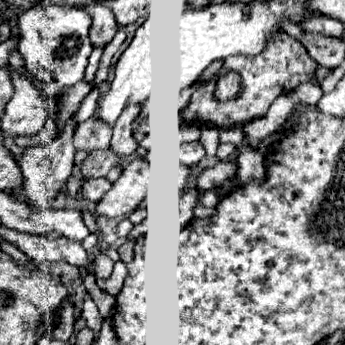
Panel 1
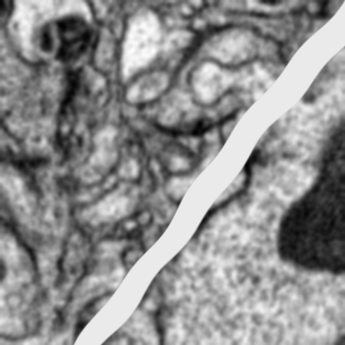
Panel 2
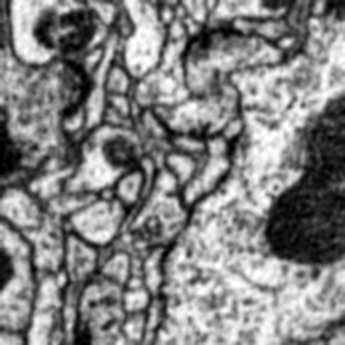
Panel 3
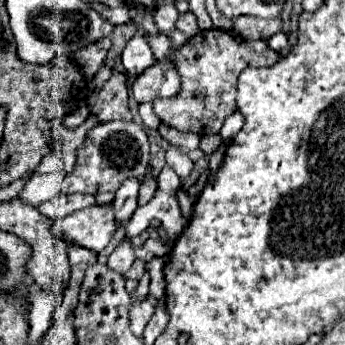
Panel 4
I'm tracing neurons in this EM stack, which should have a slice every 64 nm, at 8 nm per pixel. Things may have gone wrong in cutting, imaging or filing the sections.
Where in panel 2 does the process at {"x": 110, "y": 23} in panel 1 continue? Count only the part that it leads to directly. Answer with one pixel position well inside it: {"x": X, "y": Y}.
{"x": 103, "y": 55}

